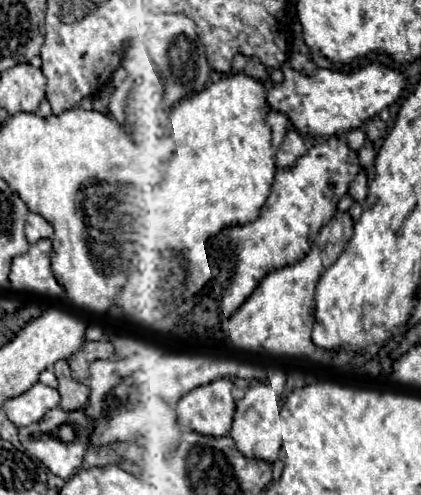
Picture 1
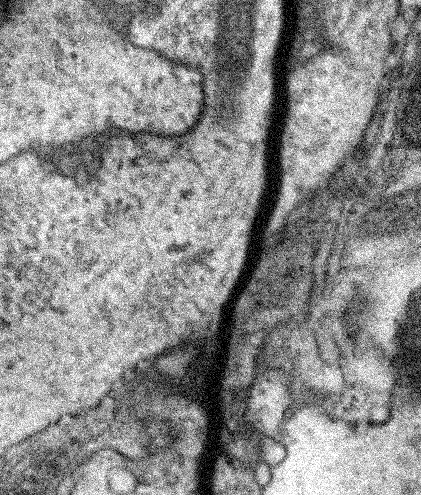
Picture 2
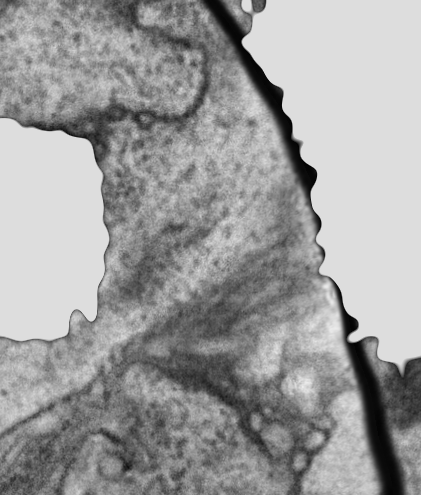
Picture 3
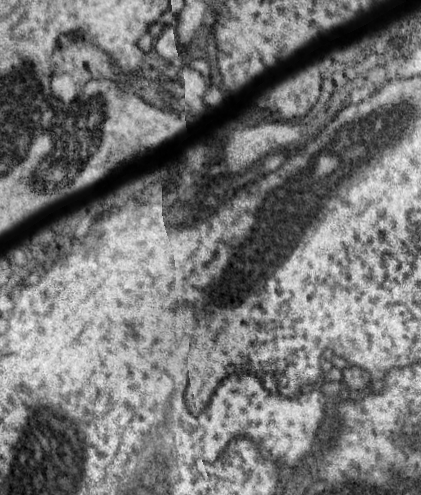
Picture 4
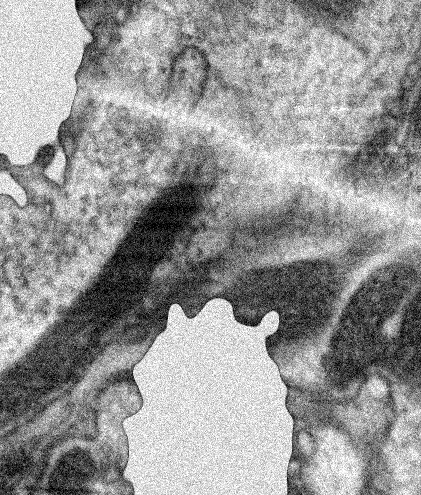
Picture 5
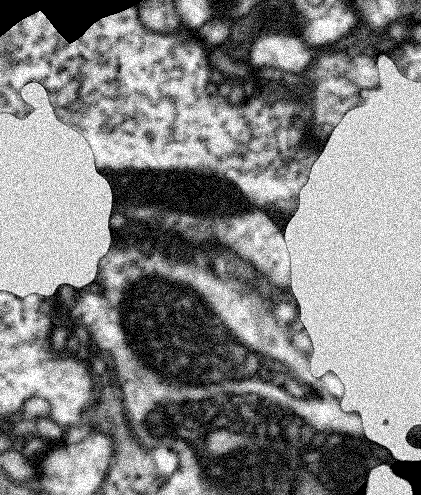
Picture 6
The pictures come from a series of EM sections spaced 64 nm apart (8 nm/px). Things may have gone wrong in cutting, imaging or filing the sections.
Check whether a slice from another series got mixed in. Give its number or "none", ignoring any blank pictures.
1

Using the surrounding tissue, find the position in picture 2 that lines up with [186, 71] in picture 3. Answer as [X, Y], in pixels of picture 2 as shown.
[183, 91]

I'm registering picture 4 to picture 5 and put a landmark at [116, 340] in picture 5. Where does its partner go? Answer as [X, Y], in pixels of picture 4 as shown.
[290, 157]

